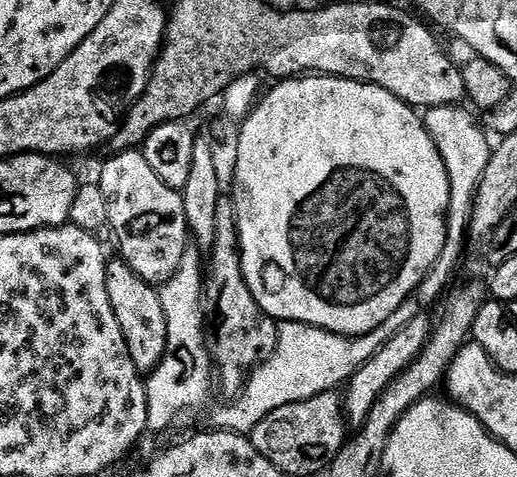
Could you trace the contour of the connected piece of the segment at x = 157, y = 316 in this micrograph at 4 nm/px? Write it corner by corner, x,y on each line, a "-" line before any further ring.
120,259
110,260
107,264
107,291
111,295
111,307
115,307
119,327
123,327
123,339
127,339
131,359
135,359
135,367
142,371
156,369
167,351
167,315
163,311
160,292
135,275
127,262

